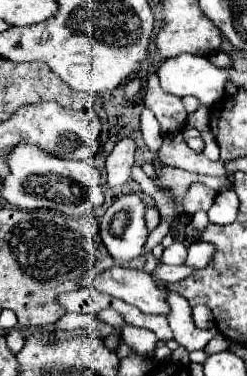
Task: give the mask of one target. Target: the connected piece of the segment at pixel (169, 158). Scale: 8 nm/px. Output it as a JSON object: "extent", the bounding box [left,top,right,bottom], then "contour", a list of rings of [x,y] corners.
{"extent":[157,133,225,176],"contour":[[[181,133],[165,137],[157,156],[162,164],[173,166],[173,168],[183,168],[187,172],[209,174],[209,176],[223,176],[225,174],[225,168],[221,162],[213,162],[205,154],[193,152],[187,146],[187,142],[183,140]]]}

